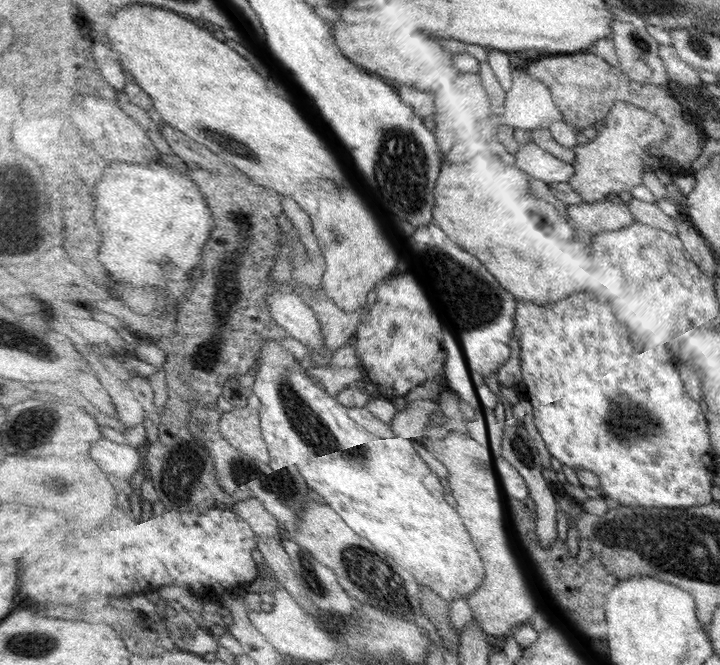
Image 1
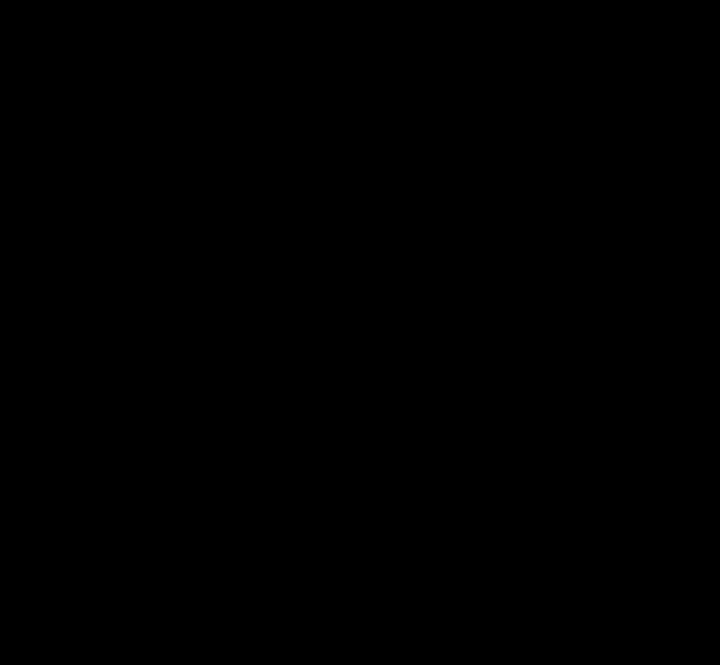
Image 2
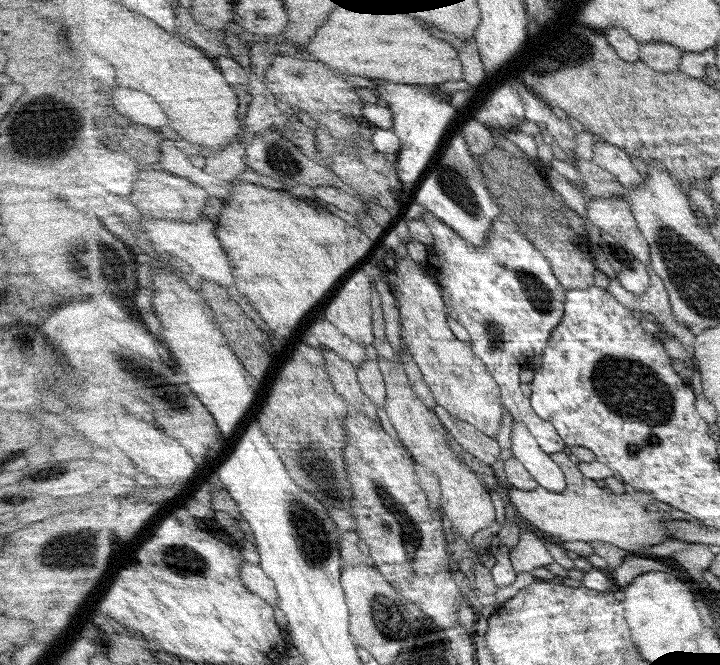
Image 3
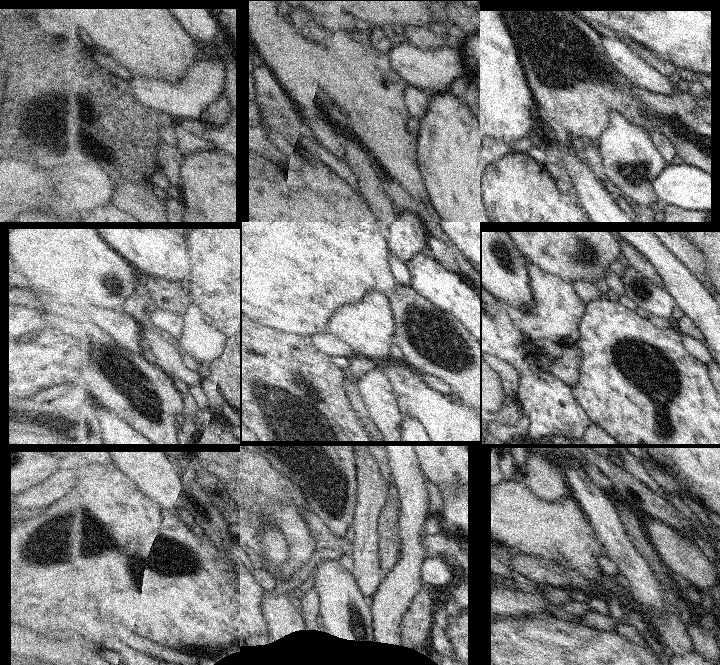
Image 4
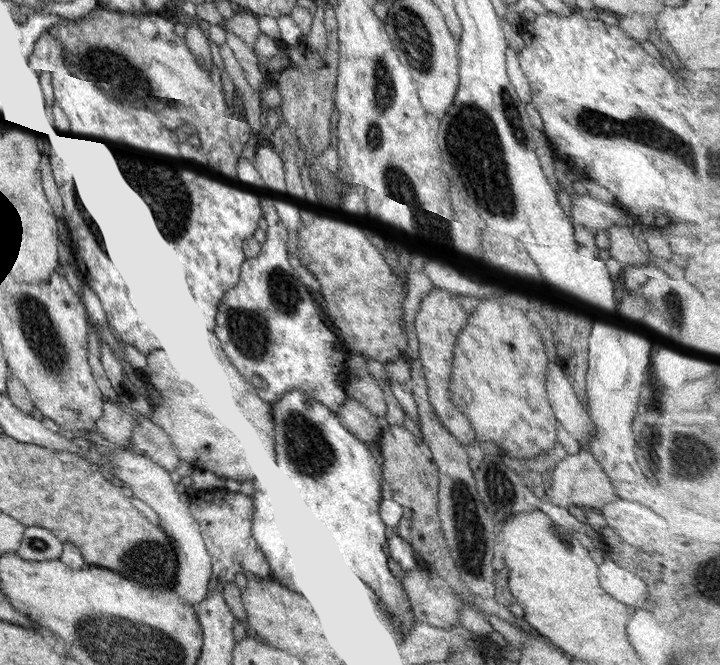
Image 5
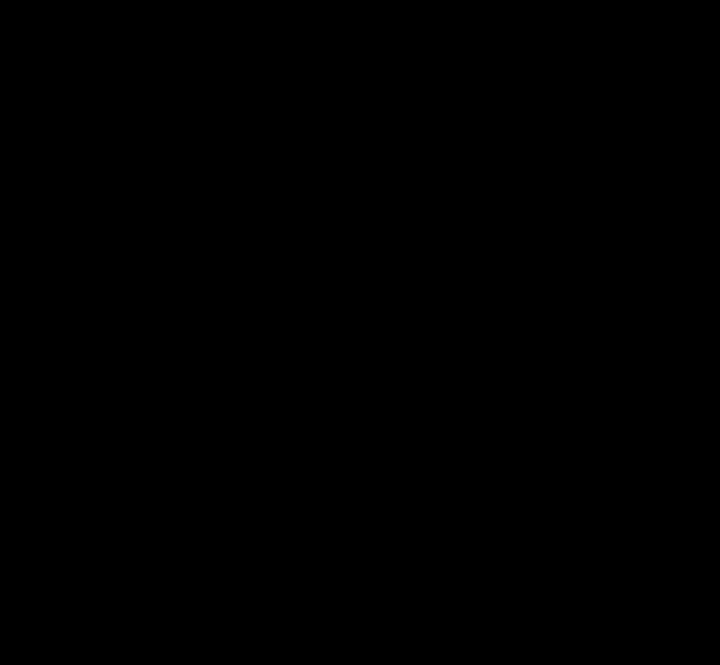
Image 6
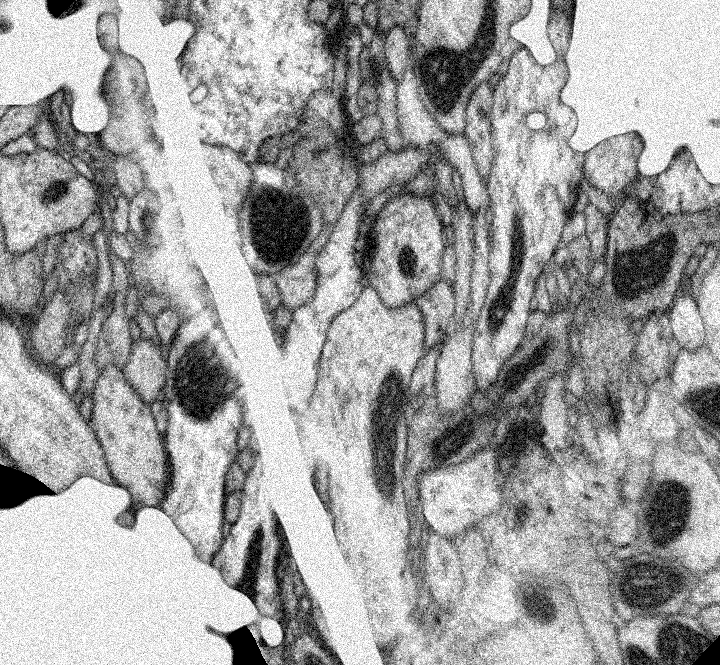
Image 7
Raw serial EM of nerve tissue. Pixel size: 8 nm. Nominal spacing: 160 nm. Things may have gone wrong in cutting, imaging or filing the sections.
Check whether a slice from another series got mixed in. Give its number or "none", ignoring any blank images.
none

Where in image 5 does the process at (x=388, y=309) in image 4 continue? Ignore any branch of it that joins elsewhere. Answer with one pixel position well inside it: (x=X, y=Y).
(x=438, y=319)

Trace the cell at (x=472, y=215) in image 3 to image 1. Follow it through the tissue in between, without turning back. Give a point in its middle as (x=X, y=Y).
(x=395, y=162)

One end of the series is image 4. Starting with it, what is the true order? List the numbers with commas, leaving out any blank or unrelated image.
4, 3, 5, 1, 7

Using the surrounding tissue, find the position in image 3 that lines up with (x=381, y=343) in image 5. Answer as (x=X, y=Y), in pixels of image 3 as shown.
(x=394, y=270)

